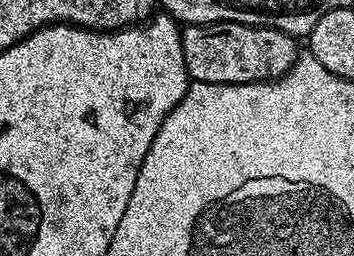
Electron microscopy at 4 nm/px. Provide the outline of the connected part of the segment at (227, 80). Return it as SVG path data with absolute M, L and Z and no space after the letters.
M189 24L180 37L186 70L198 84L257 84L263 80L277 80L292 69L298 55L297 37L277 28L253 24Z

